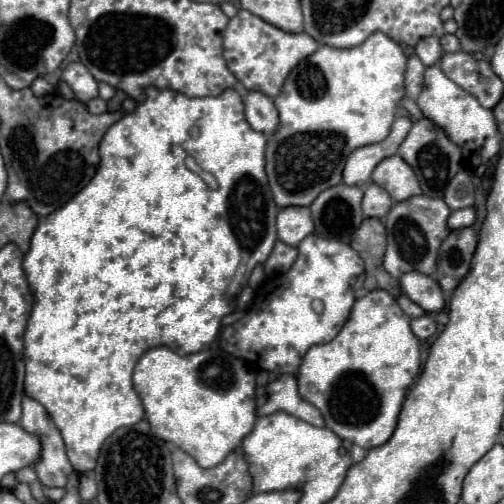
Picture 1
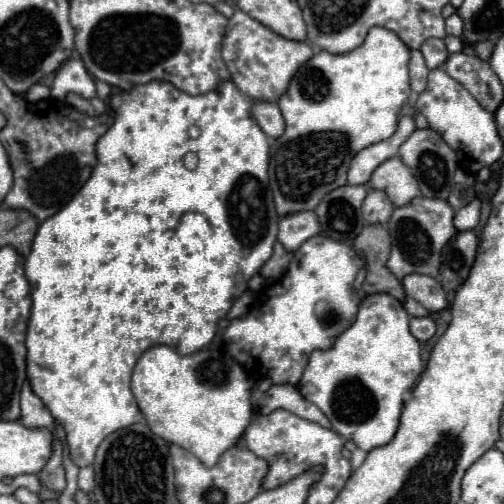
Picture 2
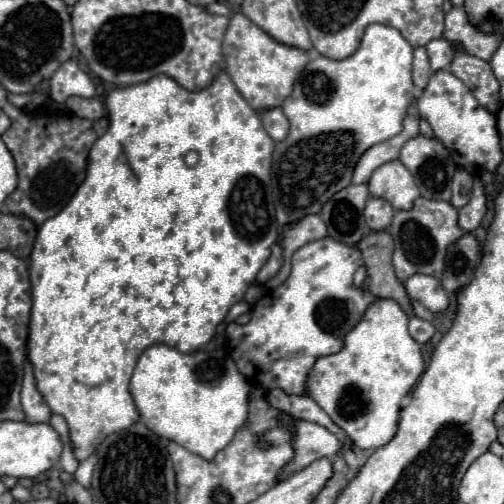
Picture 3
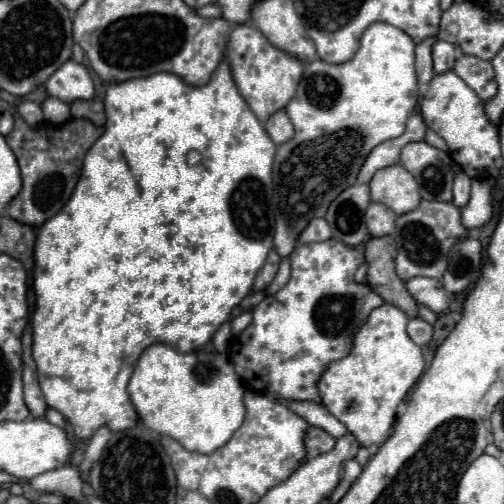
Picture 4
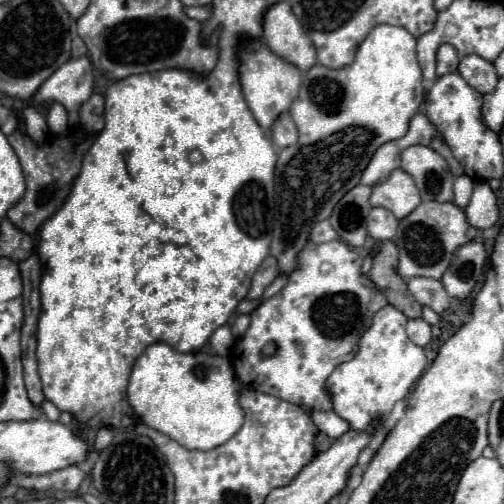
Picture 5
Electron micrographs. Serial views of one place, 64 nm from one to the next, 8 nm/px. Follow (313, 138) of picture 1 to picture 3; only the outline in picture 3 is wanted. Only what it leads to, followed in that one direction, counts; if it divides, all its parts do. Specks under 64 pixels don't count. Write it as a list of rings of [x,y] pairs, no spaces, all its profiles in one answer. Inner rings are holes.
[[[370,24],[364,32],[360,48],[352,56],[344,60],[318,56],[316,60],[308,62],[294,86],[294,92],[282,104],[282,112],[290,122],[290,134],[282,142],[276,142],[274,148],[272,194],[276,222],[280,228],[278,238],[282,236],[284,226],[296,224],[296,220],[302,220],[304,216],[320,214],[320,208],[336,192],[340,192],[340,188],[352,184],[354,166],[368,148],[402,132],[402,120],[414,100],[412,52],[414,48],[396,28],[386,24]]]

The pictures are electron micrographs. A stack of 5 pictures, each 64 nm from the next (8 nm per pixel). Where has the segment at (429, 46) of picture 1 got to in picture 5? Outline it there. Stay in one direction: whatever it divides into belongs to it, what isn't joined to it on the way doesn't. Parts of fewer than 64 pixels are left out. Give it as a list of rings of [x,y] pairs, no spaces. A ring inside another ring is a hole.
[[[444,44],[438,50],[438,70],[436,70],[438,76],[444,76],[448,72],[456,72],[458,64],[460,64],[460,58],[458,58],[456,50],[450,44]]]

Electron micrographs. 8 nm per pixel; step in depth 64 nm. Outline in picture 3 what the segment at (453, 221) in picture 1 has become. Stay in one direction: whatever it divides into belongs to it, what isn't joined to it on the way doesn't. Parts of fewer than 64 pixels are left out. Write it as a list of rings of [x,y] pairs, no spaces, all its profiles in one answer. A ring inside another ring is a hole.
[[[474,178],[474,188],[472,188],[472,198],[470,202],[460,208],[458,214],[458,224],[464,232],[472,232],[484,218],[486,214],[486,194],[484,194],[484,186],[480,182],[480,178]]]

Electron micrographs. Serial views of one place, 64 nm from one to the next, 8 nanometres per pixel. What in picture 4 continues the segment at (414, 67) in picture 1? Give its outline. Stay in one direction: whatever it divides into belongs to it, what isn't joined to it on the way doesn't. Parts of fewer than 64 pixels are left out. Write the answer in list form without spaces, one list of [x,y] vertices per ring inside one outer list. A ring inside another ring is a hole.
[[[430,36],[428,40],[422,40],[416,46],[416,72],[418,72],[420,84],[428,84],[434,76],[434,68],[432,68],[432,46],[434,46],[434,42],[438,42],[438,38]]]

